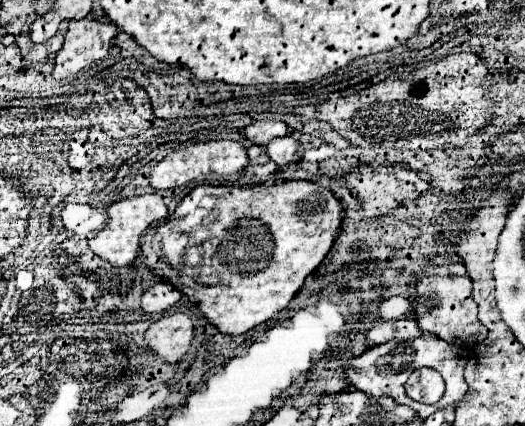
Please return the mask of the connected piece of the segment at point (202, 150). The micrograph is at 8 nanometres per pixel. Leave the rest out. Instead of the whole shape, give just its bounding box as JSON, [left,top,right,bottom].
[150,140,248,190]

